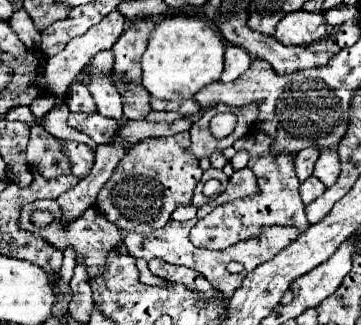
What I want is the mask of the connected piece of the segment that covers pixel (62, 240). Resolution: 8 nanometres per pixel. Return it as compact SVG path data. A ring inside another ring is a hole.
M36 200L36 202L32 202L32 204L28 204L28 206L22 208L22 212L20 212L20 226L22 226L24 230L30 230L30 232L36 232L36 234L44 236L44 240L48 240L50 244L54 244L54 246L60 248L60 250L66 248L66 246L74 246L78 260L82 260L82 262L88 266L88 272L90 272L92 276L98 276L100 272L104 272L106 254L108 254L108 250L118 248L118 244L120 244L120 240L122 240L122 232L120 232L114 224L108 224L108 220L104 220L104 216L100 216L100 210L94 208L94 206L88 208L82 216L78 216L72 224L68 224L68 228L60 228L58 218L60 218L60 206L58 206L56 200ZM34 210L52 212L52 214L56 214L56 218L54 218L48 226L44 226L44 228L42 228L42 226L36 226L36 224L30 220L30 216L34 214Z

